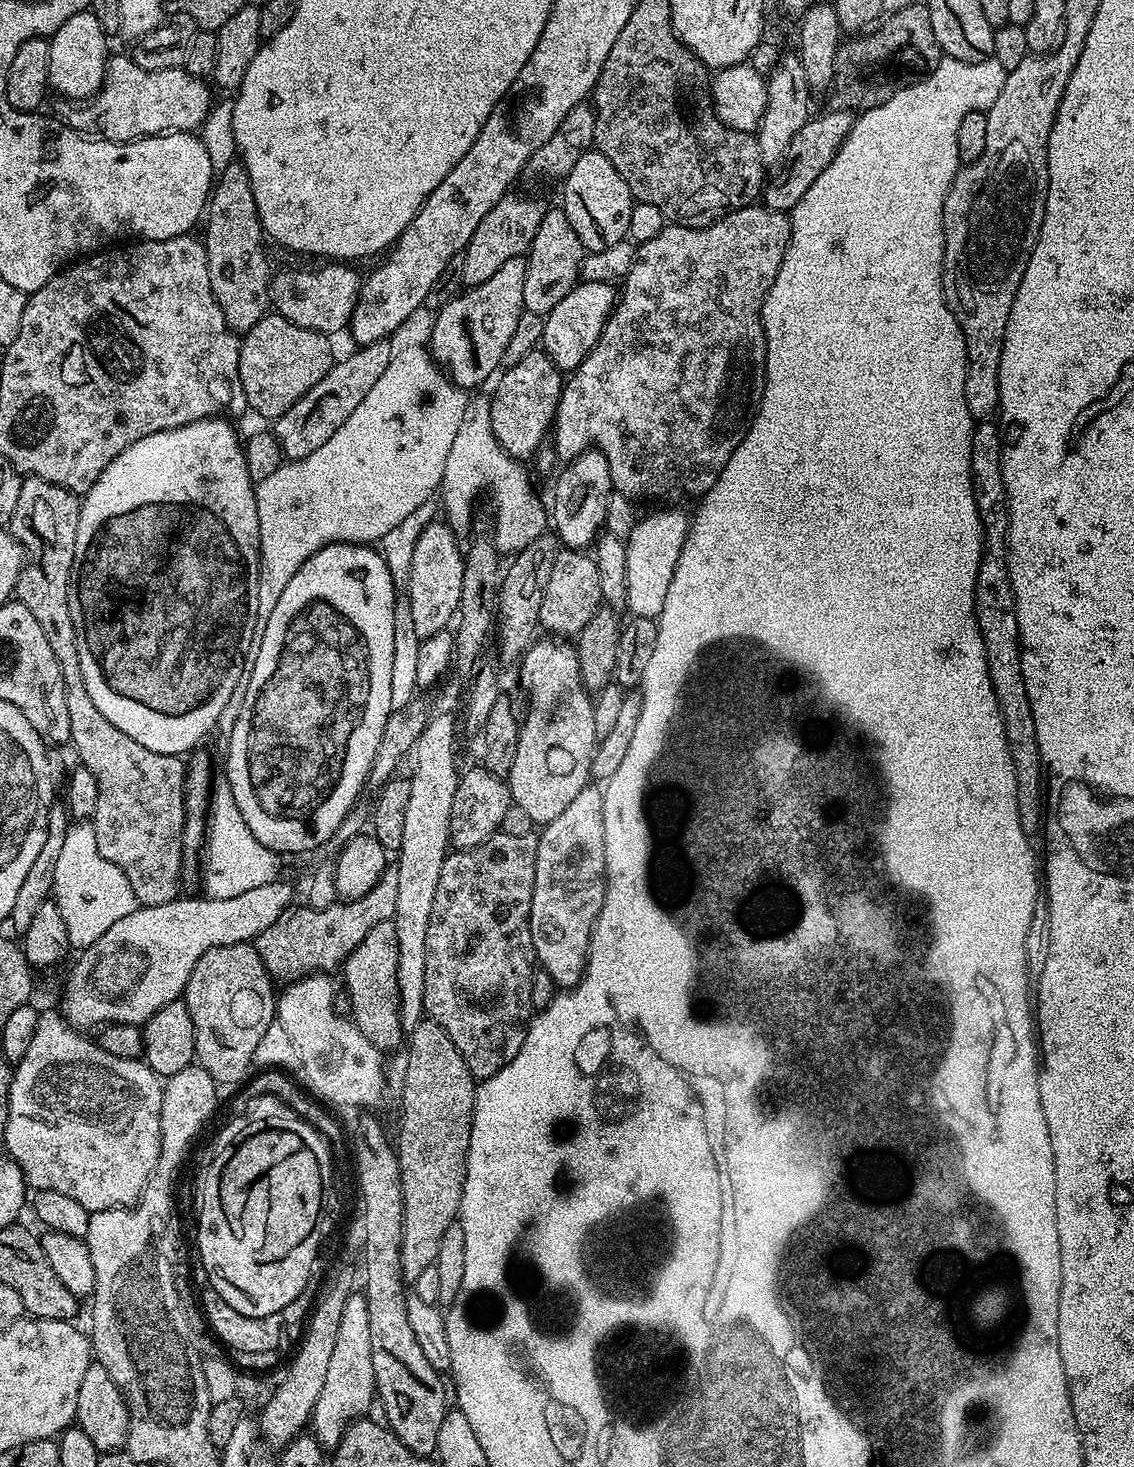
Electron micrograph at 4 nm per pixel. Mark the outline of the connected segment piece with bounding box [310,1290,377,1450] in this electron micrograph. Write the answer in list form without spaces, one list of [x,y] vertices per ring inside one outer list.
[[[353,1291],[346,1298],[346,1306],[342,1306],[342,1322],[338,1326],[338,1342],[334,1344],[334,1355],[330,1358],[326,1373],[326,1382],[322,1386],[322,1394],[318,1394],[318,1402],[314,1402],[311,1433],[316,1437],[320,1447],[335,1450],[338,1442],[342,1442],[342,1434],[353,1420],[367,1417],[374,1408],[376,1395],[376,1379],[374,1378],[374,1358],[370,1350],[370,1310],[368,1299],[363,1291]]]

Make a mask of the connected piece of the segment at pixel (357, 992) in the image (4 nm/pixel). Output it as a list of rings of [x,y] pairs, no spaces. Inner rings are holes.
[[[395,919],[378,922],[378,926],[374,926],[374,930],[370,930],[370,934],[366,934],[366,938],[362,938],[362,942],[358,942],[356,949],[346,958],[342,975],[344,975],[343,991],[348,992],[350,1002],[353,1004],[350,1017],[352,1023],[356,1024],[358,1030],[362,1030],[362,1034],[366,1034],[366,1038],[370,1038],[370,1042],[374,1042],[374,1046],[385,1054],[396,1050],[391,1050],[391,1048],[396,1048],[399,1044],[401,1047],[402,1029],[400,1027],[400,999],[398,998],[398,930]]]

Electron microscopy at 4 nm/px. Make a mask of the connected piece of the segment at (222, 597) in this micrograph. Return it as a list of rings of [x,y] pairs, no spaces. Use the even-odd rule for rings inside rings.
[[[213,418],[211,420],[199,420],[190,422],[181,428],[172,428],[168,432],[156,432],[152,437],[147,436],[138,442],[134,442],[118,458],[102,470],[102,474],[94,482],[90,491],[83,493],[80,505],[80,517],[78,518],[78,542],[74,542],[74,566],[70,574],[70,594],[68,595],[68,605],[70,606],[70,618],[74,618],[74,630],[78,638],[78,658],[82,662],[82,678],[86,682],[86,691],[90,693],[90,699],[94,701],[94,706],[122,730],[122,734],[130,734],[134,742],[142,742],[146,750],[154,750],[158,754],[170,754],[180,756],[188,754],[197,747],[196,744],[211,728],[215,729],[220,722],[222,710],[226,710],[226,702],[230,702],[230,694],[234,694],[234,686],[238,686],[238,678],[246,675],[246,661],[250,656],[250,649],[254,644],[254,622],[258,614],[258,570],[260,569],[260,531],[258,530],[258,506],[256,505],[256,490],[254,481],[250,478],[250,470],[246,470],[246,458],[244,457],[244,445],[241,437],[236,437],[236,432],[231,428],[229,421],[224,418]]]

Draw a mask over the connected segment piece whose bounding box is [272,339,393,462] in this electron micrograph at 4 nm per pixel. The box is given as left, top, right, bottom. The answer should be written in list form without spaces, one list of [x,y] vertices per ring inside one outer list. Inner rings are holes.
[[[389,339],[379,340],[355,350],[348,358],[342,361],[339,359],[317,386],[312,387],[286,414],[273,423],[272,433],[279,442],[281,453],[289,461],[304,460],[314,450],[318,450],[323,442],[328,441],[358,408],[363,398],[370,394],[371,387],[382,378],[383,371],[393,358]]]

